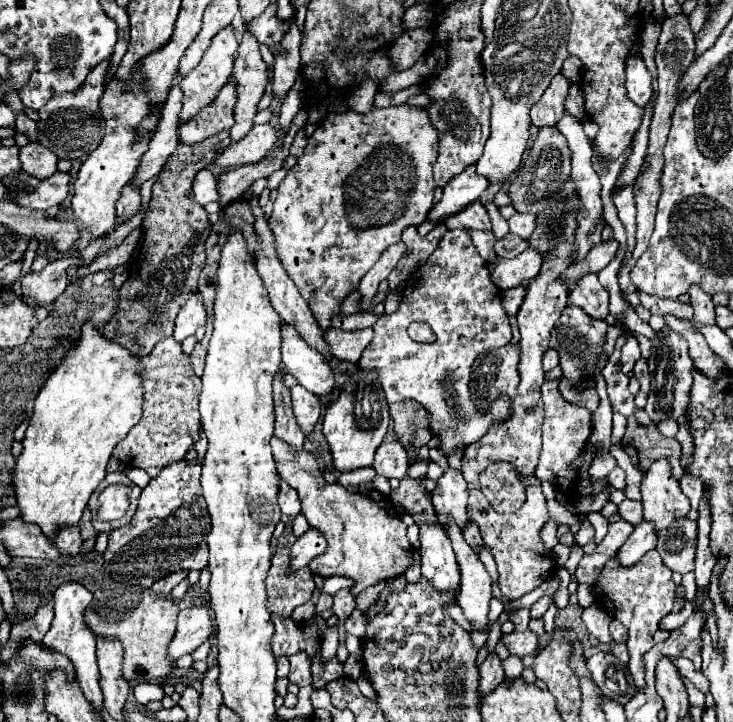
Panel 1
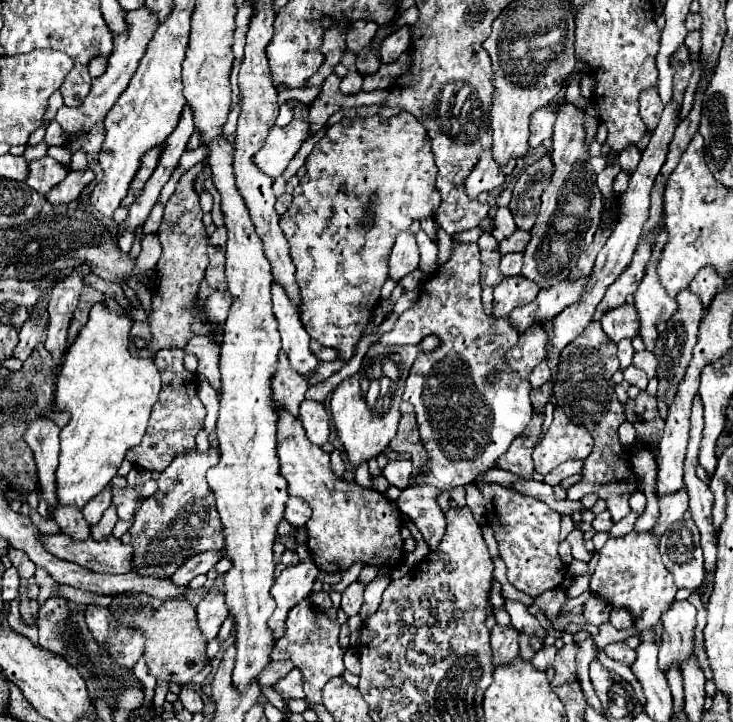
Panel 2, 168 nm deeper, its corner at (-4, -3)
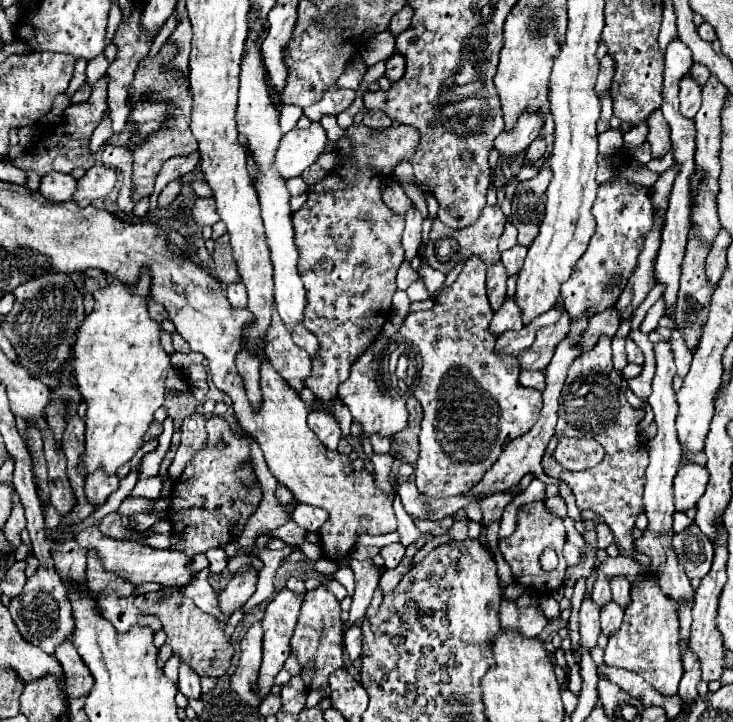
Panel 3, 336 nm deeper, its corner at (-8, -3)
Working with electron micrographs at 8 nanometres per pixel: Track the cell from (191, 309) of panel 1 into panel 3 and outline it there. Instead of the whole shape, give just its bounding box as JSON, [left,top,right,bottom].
[226,283,248,309]

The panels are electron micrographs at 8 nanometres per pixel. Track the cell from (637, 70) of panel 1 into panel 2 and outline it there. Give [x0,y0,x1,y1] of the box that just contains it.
[640,87,664,131]

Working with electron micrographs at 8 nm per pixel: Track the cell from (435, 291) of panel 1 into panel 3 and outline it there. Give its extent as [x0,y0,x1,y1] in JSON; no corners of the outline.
[400,257,542,497]

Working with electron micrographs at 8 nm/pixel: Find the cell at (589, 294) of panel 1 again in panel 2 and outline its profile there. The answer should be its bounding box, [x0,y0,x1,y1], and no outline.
[600,303,640,341]

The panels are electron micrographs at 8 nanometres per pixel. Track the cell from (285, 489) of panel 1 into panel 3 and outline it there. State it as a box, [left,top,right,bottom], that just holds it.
[292,503,328,531]

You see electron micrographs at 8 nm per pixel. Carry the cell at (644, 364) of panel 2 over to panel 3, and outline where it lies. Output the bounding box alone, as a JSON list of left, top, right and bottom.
[626,337,644,365]

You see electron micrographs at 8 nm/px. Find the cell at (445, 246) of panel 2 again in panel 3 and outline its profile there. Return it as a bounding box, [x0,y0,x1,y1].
[418,267,446,295]

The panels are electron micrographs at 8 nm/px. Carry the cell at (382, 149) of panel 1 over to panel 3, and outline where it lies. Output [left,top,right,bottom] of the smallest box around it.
[294,125,420,401]

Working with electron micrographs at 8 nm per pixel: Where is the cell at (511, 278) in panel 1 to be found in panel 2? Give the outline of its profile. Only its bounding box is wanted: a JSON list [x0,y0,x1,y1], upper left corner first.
[494,275,540,317]

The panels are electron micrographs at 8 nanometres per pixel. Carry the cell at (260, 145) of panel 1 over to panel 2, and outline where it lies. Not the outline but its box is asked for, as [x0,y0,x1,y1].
[254,119,308,179]

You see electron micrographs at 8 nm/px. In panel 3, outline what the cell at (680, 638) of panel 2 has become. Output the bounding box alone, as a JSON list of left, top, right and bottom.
[658,549,694,603]

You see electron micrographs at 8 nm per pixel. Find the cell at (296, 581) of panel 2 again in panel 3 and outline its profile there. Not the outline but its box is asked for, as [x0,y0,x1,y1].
[256,589,304,697]

